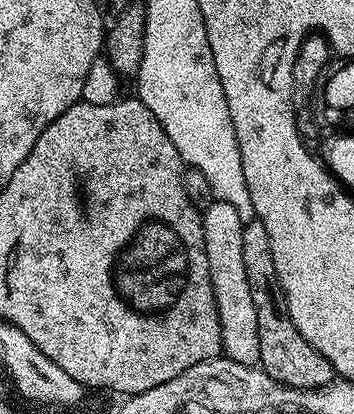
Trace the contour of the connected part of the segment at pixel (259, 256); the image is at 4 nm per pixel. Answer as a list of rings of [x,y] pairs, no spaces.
[[[259,220],[245,222],[243,227],[243,267],[247,267],[247,283],[251,283],[251,300],[255,303],[255,319],[259,319],[259,367],[271,379],[296,389],[318,389],[335,379],[331,363],[299,335],[299,327],[291,323],[285,296],[275,275],[275,259],[271,259],[271,235]]]

